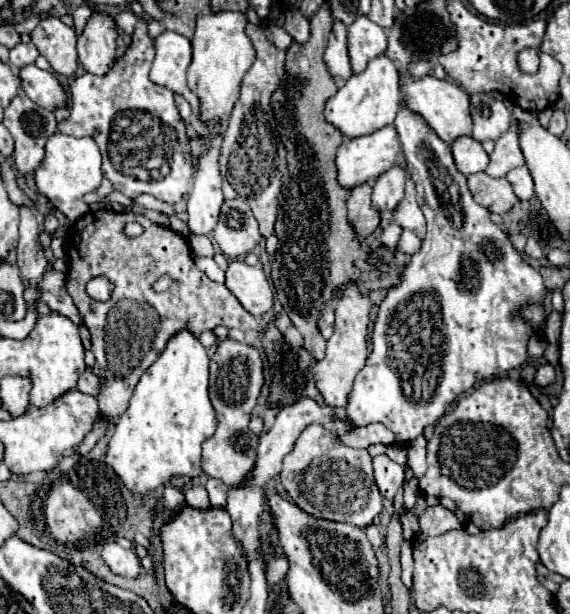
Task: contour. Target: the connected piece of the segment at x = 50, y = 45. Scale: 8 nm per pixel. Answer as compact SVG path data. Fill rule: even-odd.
M43 18L31 32L31 42L37 46L39 54L47 58L57 74L71 76L77 70L77 36L75 30L65 26L59 18Z

